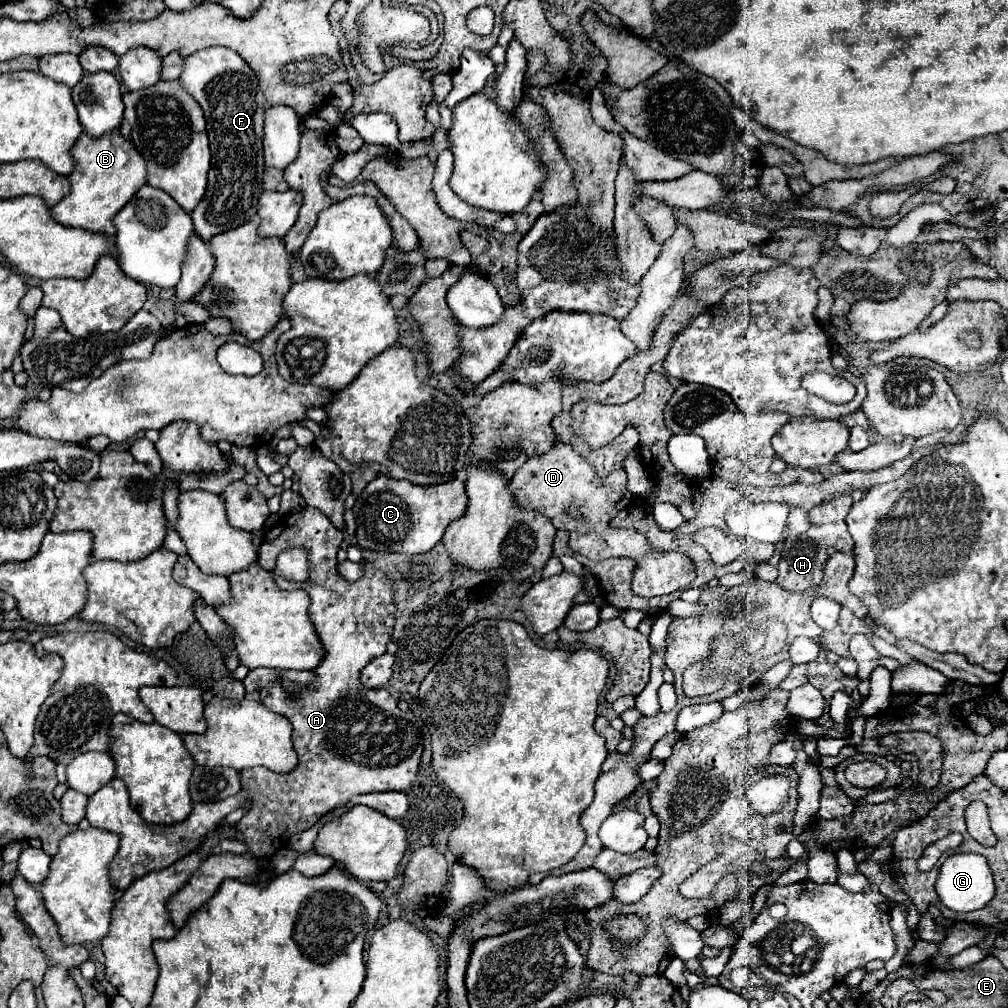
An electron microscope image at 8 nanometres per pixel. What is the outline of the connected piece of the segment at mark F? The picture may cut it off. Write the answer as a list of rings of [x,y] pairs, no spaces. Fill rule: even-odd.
[[[209,48],[185,58],[179,82],[201,104],[207,120],[211,146],[209,184],[203,200],[191,212],[195,232],[209,242],[211,236],[237,228],[257,214],[257,198],[261,196],[263,180],[263,116],[265,96],[259,90],[255,72],[247,62],[227,50]],[[213,108],[213,118],[211,118]]]

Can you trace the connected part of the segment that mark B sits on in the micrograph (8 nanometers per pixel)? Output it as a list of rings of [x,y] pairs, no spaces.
[[[119,130],[103,134],[101,138],[89,138],[81,134],[71,148],[75,160],[73,172],[67,176],[69,194],[51,208],[51,218],[67,228],[81,228],[95,234],[113,236],[113,216],[131,200],[135,190],[147,182],[147,170],[143,156],[133,148],[129,140],[121,136]]]

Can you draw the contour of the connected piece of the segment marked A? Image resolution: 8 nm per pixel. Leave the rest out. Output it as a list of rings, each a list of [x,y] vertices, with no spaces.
[[[305,508],[301,512],[281,516],[279,522],[265,532],[263,544],[257,554],[257,562],[265,570],[273,570],[279,552],[293,546],[307,550],[308,582],[297,583],[279,576],[275,578],[275,582],[281,589],[293,591],[303,588],[309,594],[311,598],[309,620],[317,630],[317,636],[325,650],[323,660],[313,670],[315,674],[313,684],[307,684],[299,692],[287,692],[283,684],[271,684],[259,690],[263,706],[275,714],[283,714],[293,724],[293,744],[299,756],[297,768],[289,774],[275,774],[267,768],[247,768],[241,772],[243,790],[249,792],[251,796],[251,810],[247,816],[239,820],[235,828],[241,832],[249,852],[259,860],[271,860],[279,848],[289,844],[287,840],[291,836],[309,830],[321,816],[345,804],[351,796],[367,794],[367,792],[389,792],[389,790],[403,792],[413,786],[417,776],[419,758],[423,752],[423,734],[421,728],[415,724],[415,716],[409,710],[401,712],[397,708],[397,700],[387,690],[369,690],[363,688],[363,684],[359,684],[361,668],[369,664],[373,658],[381,656],[391,638],[389,628],[385,626],[385,618],[391,616],[389,610],[393,606],[395,588],[391,580],[375,566],[363,566],[363,576],[357,582],[347,582],[337,572],[337,552],[341,542],[343,542],[343,532],[337,530],[331,524],[331,520],[323,516],[323,512],[315,508]]]

